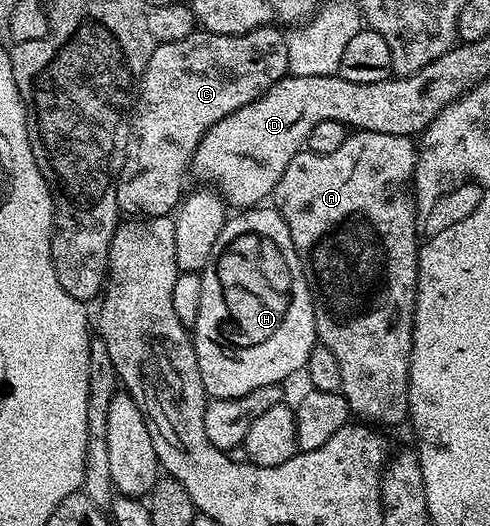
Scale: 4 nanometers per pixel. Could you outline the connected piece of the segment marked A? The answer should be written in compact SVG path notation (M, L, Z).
M354 130L352 133L346 134L343 145L339 145L339 149L335 149L335 153L320 155L308 149L298 151L295 157L291 157L291 165L287 165L287 169L283 169L283 177L279 177L271 196L272 206L283 217L283 221L287 225L287 233L291 233L295 253L305 271L305 280L309 282L320 346L331 349L331 353L339 360L339 373L343 376L340 392L344 395L350 412L358 420L369 425L382 423L385 427L393 427L396 423L404 424L409 413L409 366L411 365L411 345L413 344L413 314L417 300L417 249L419 246L417 204L412 186L413 171L417 167L418 150L418 144L408 135Z

